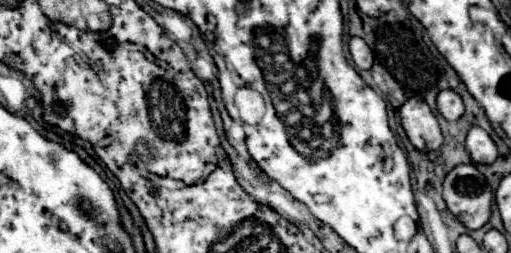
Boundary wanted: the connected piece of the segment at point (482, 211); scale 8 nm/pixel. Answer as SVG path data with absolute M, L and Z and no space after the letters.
M461 164L445 176L443 200L459 222L469 230L477 230L491 216L493 192L473 164Z

